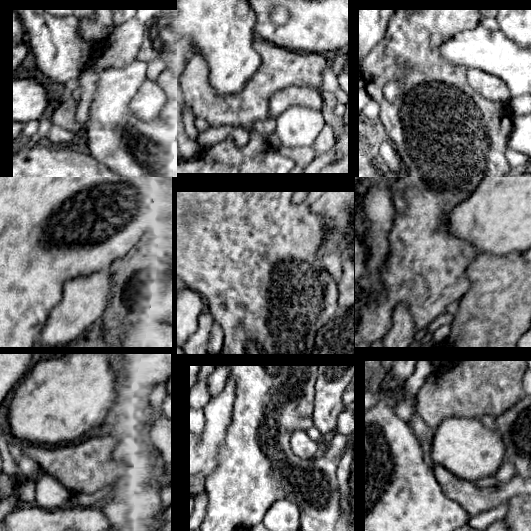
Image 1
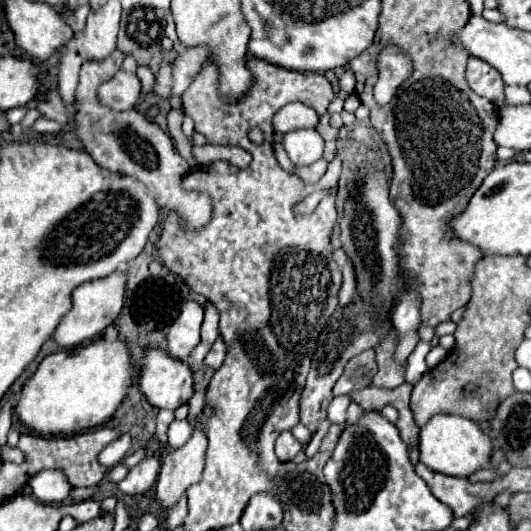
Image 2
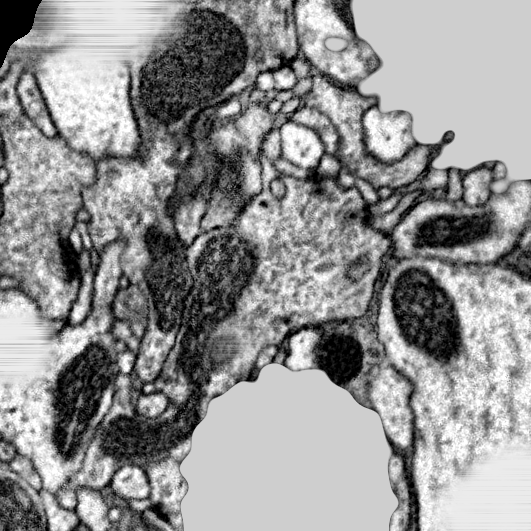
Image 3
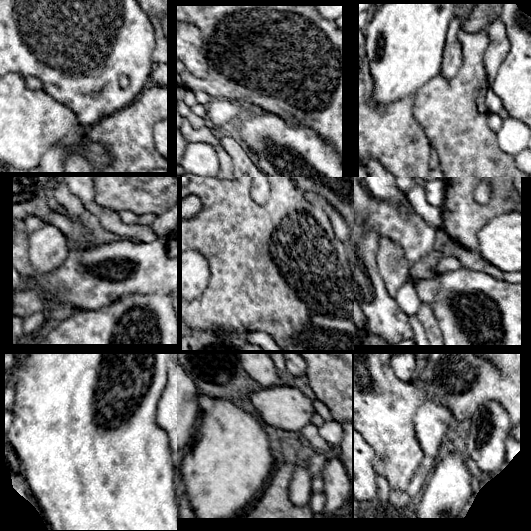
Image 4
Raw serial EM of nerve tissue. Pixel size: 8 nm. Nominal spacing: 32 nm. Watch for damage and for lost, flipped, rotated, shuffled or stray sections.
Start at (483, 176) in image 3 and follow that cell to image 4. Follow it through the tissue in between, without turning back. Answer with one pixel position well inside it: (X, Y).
(48, 246)

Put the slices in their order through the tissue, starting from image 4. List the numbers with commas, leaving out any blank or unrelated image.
4, 2, 1, 3

